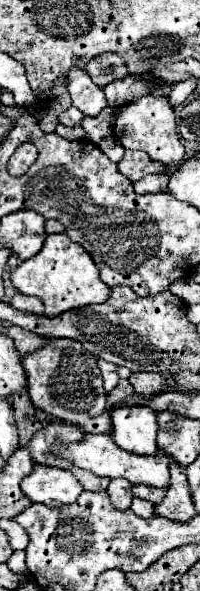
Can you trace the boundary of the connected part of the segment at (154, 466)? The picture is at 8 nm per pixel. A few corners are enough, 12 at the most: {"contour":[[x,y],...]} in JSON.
{"contour":[[108,434],[54,446],[98,476],[168,488],[168,454],[128,454]]}

